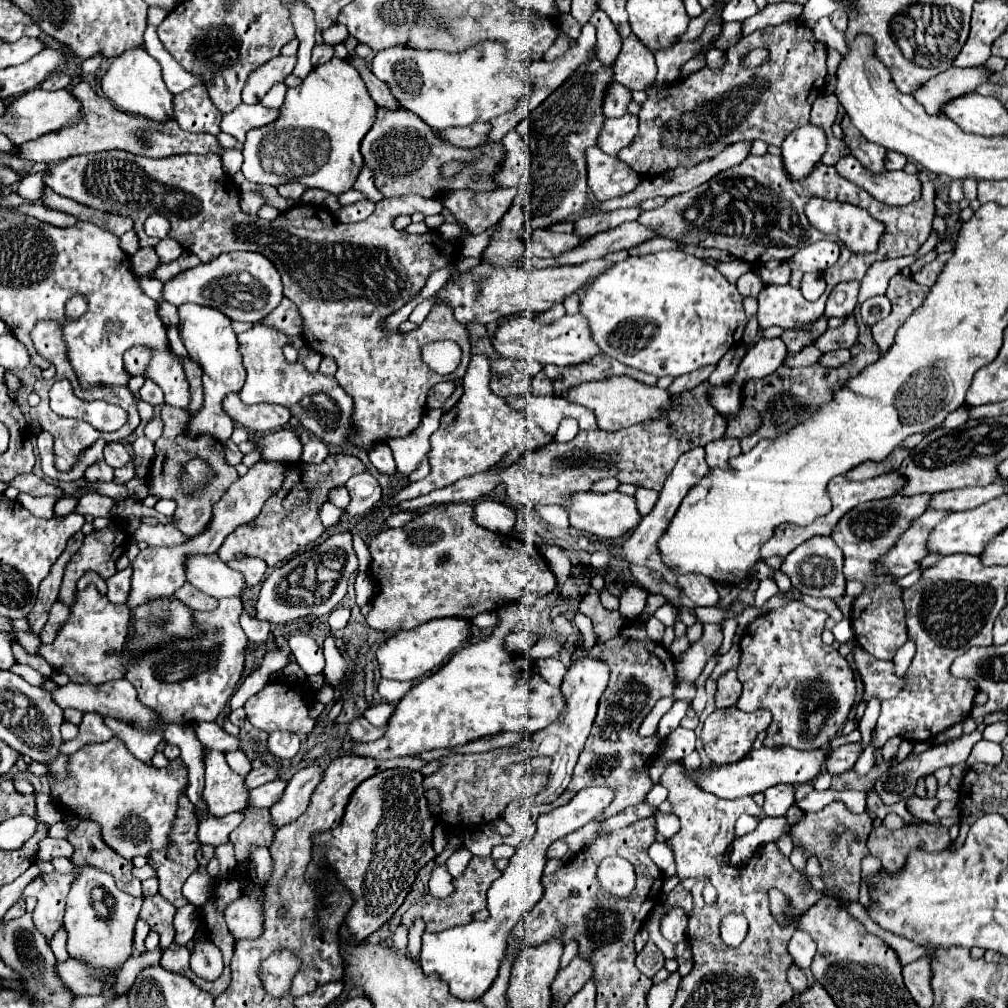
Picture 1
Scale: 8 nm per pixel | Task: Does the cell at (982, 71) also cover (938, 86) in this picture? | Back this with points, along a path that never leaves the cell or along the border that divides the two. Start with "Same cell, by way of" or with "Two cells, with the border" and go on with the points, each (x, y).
Same cell, by way of (959, 82)

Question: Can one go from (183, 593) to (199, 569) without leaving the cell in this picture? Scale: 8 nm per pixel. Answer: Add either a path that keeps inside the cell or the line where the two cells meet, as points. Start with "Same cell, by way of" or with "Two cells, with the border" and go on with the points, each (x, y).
Two cells, with the border (187, 582), (191, 583), (193, 587), (199, 589), (199, 591), (205, 593), (205, 595), (210, 595), (211, 597), (214, 597), (216, 600), (218, 600)

